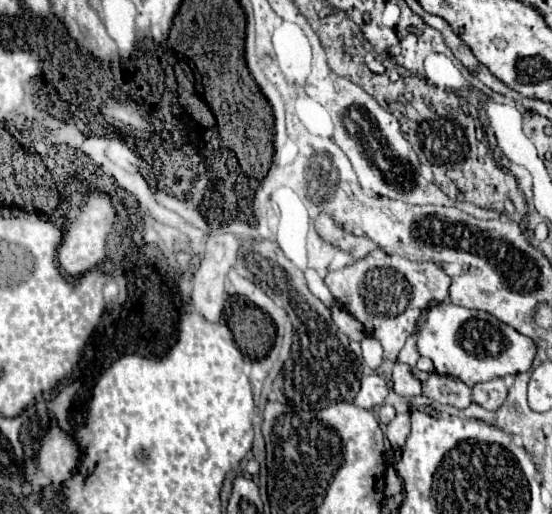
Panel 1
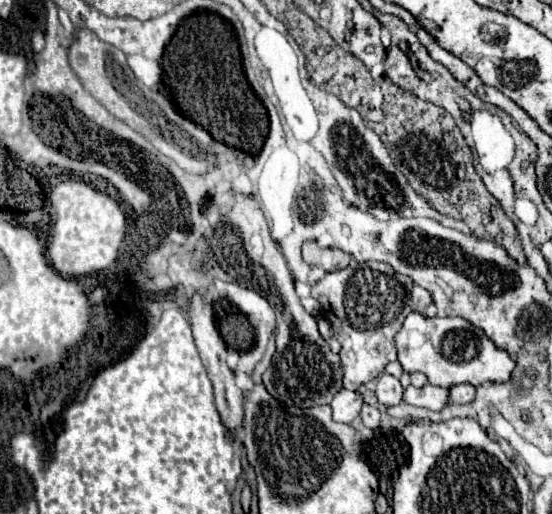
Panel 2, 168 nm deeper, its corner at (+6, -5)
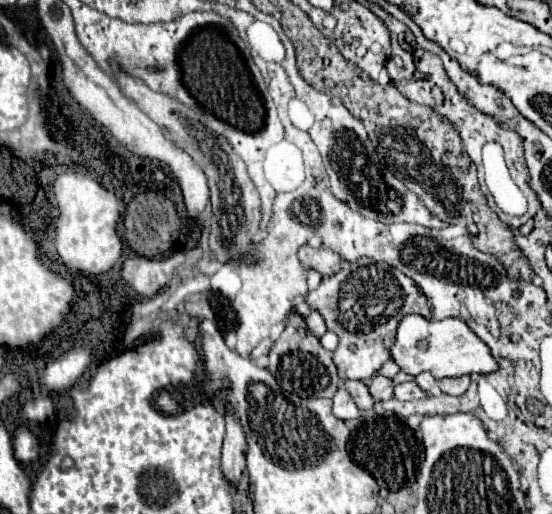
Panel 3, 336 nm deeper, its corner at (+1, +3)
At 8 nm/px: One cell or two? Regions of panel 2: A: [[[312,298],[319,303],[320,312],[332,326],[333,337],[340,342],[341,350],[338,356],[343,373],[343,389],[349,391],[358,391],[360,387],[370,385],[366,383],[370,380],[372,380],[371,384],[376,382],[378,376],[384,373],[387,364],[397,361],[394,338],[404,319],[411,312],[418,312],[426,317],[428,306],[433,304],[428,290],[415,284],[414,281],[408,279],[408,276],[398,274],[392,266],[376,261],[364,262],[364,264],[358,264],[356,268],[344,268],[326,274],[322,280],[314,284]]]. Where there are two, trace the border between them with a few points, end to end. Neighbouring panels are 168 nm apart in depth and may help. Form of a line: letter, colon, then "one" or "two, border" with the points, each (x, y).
A: one

